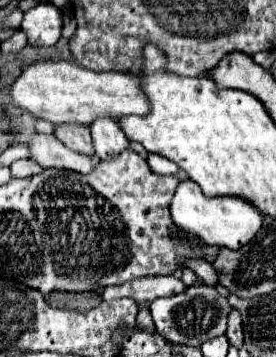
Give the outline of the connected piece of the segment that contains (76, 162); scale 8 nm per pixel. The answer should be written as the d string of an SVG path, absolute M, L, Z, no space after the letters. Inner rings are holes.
M31 133L29 141L23 141L29 147L29 159L39 163L41 167L59 167L59 169L71 169L77 173L91 173L91 169L97 165L97 157L87 157L85 153L75 153L73 149L67 149L63 143L57 141L55 135L45 133Z

